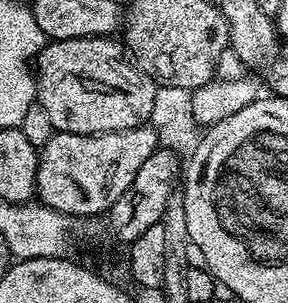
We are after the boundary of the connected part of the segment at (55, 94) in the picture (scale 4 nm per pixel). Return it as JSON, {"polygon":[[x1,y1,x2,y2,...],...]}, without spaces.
{"polygon":[[83,37,48,41,34,62,36,100,46,110,57,133,113,133,149,124,157,84,146,76,126,52,125,46,112,37]]}

